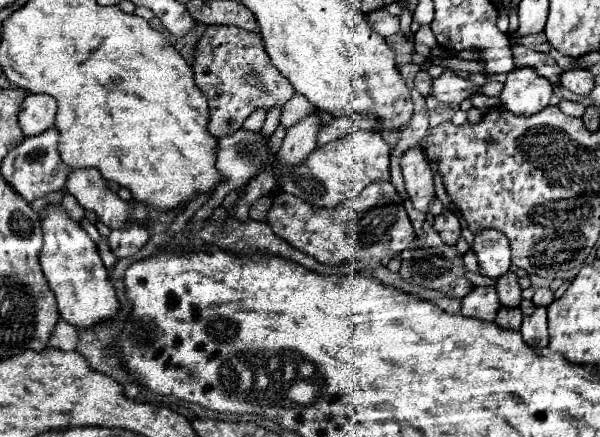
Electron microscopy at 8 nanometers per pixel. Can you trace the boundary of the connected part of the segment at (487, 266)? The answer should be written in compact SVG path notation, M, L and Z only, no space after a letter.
M484 230L474 238L474 254L478 256L478 272L488 278L500 278L510 270L510 244L496 230Z

